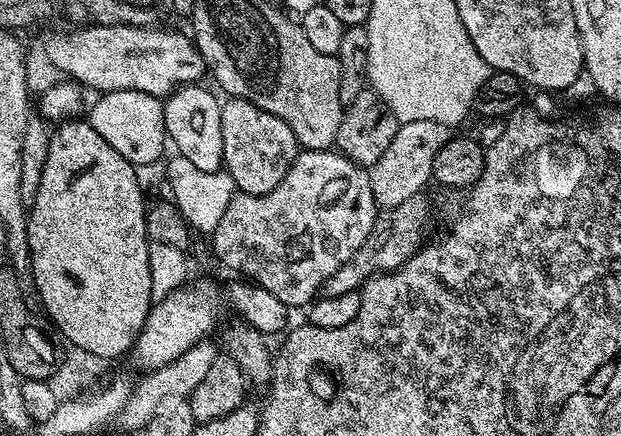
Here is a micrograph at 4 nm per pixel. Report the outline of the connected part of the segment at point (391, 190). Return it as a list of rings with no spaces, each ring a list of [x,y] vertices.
[[[419,120],[401,124],[386,154],[382,154],[382,158],[378,158],[378,162],[370,169],[370,186],[377,205],[381,209],[391,210],[406,202],[406,198],[421,195],[425,191],[423,188],[432,180],[434,154],[442,150],[449,138],[449,125],[442,122]]]

